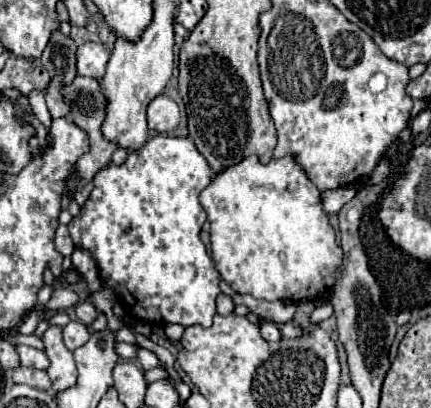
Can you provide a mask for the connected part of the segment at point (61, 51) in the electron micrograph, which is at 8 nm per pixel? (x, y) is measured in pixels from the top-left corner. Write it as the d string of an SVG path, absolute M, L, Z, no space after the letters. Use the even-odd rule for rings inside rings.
M53 30L49 44L43 50L41 64L49 72L51 80L45 88L45 101L53 118L69 114L69 104L63 102L63 88L73 82L77 76L77 46L71 36L65 36L61 30Z

